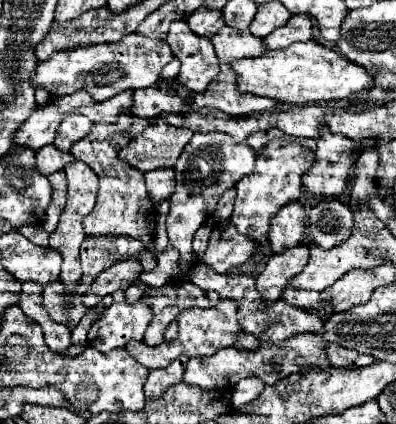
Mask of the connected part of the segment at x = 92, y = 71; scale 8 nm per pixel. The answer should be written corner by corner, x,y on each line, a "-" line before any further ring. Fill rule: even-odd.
129,34
115,44
79,46
73,50
55,52
55,56
49,56
49,60
37,62
31,84
35,88
45,88
51,96
65,96
77,90
85,90
97,102
103,102
119,92
149,88
151,84
157,84
161,68
171,60
173,52
167,42
151,40
141,34

